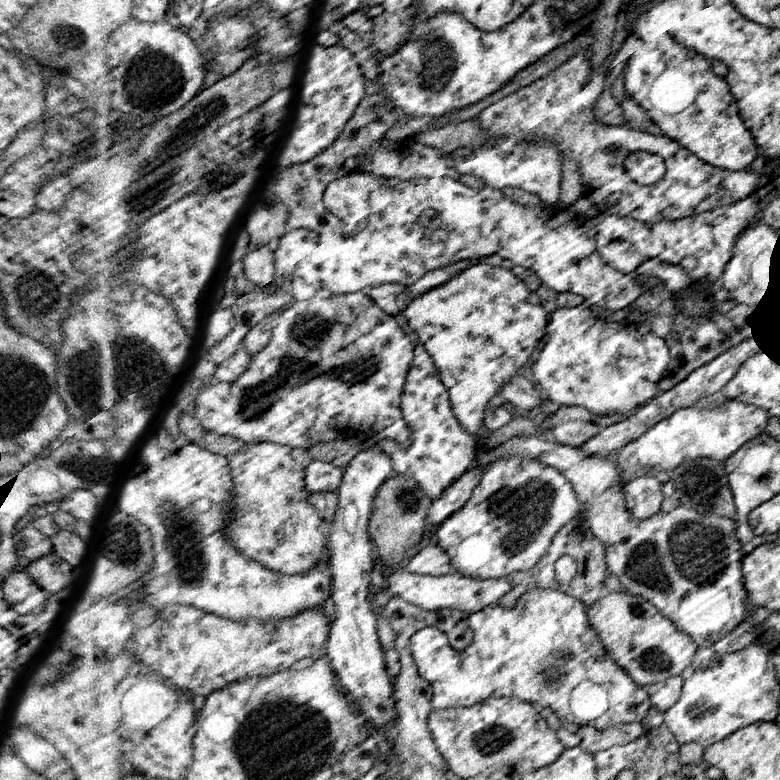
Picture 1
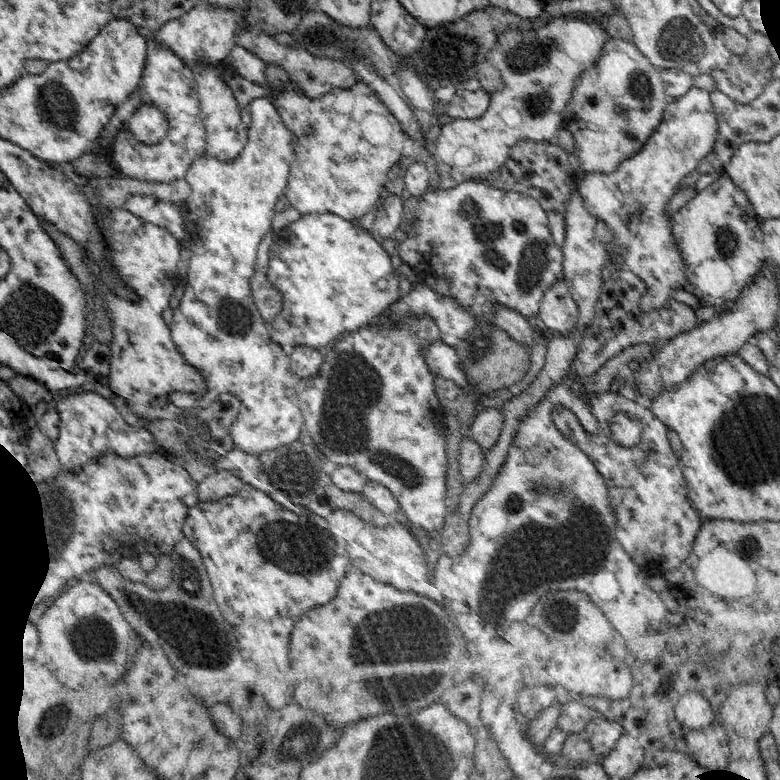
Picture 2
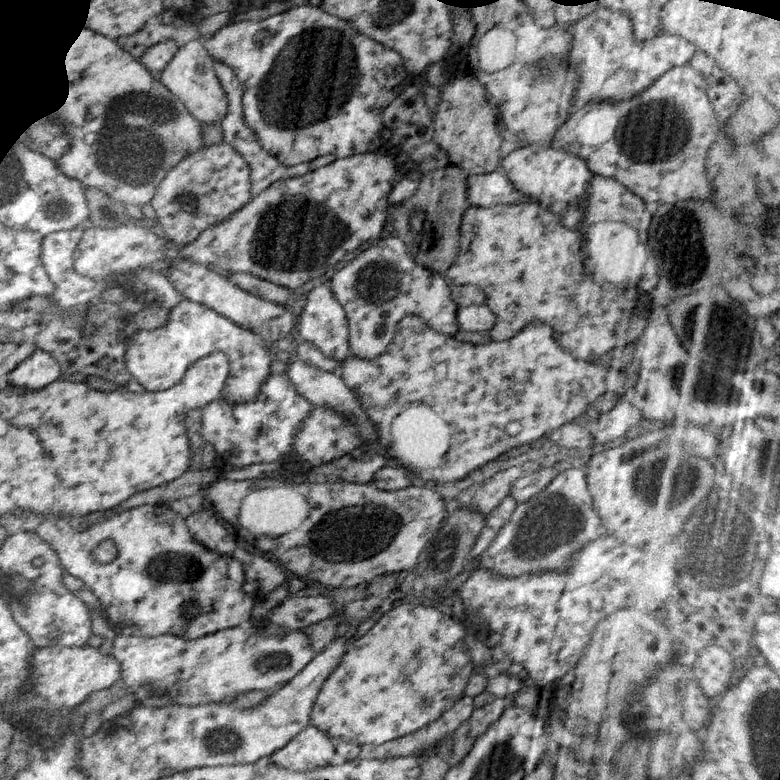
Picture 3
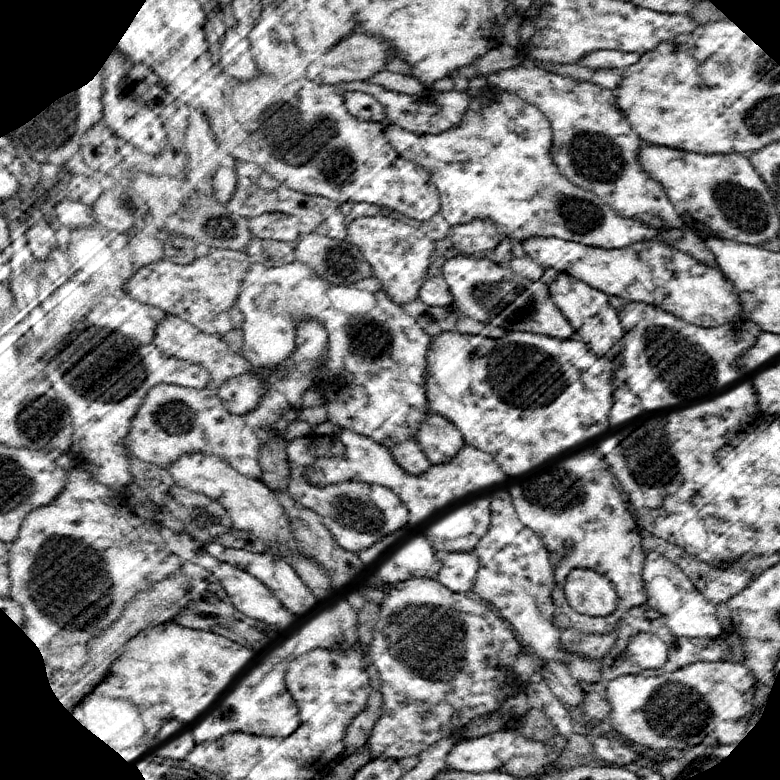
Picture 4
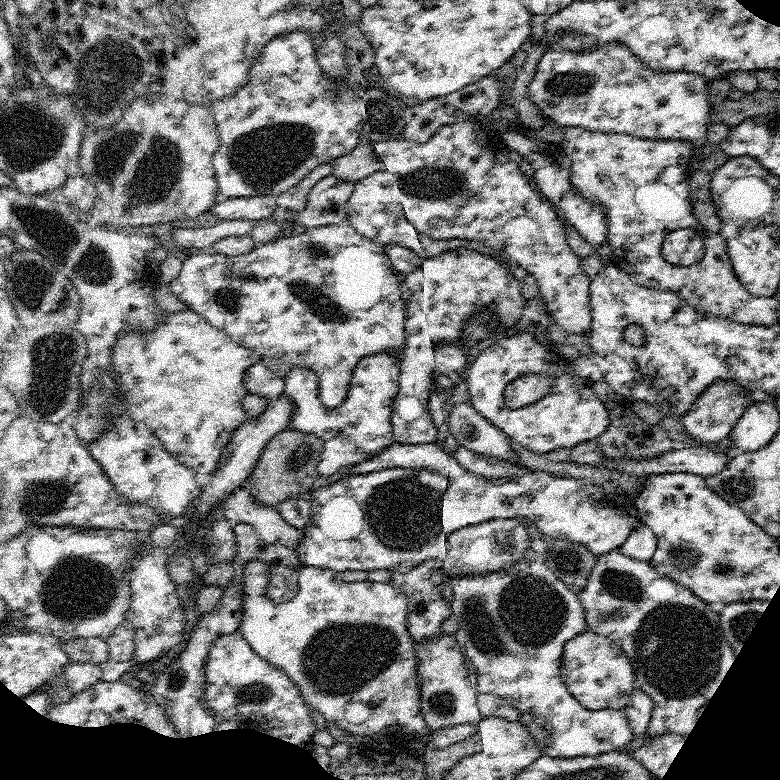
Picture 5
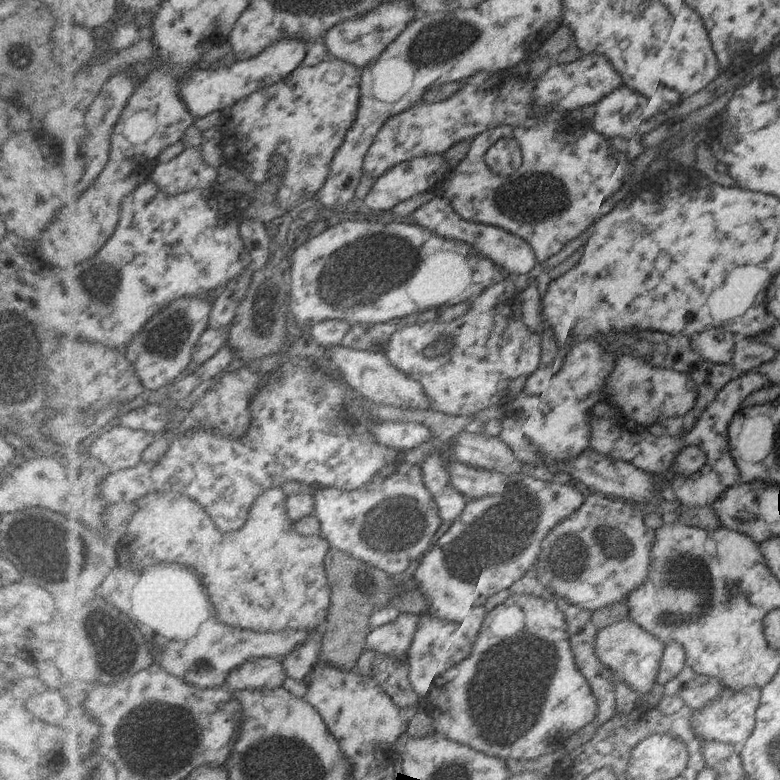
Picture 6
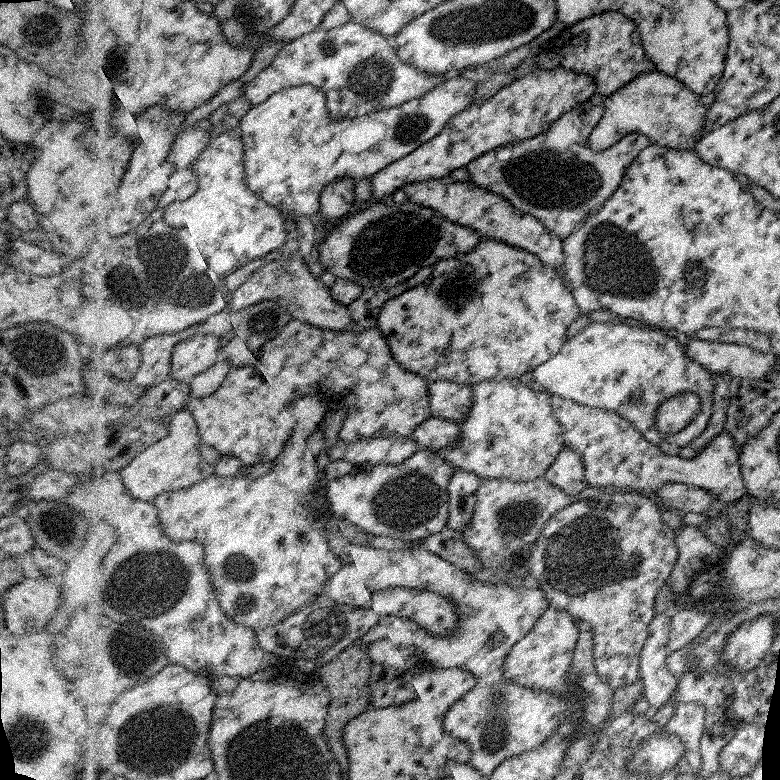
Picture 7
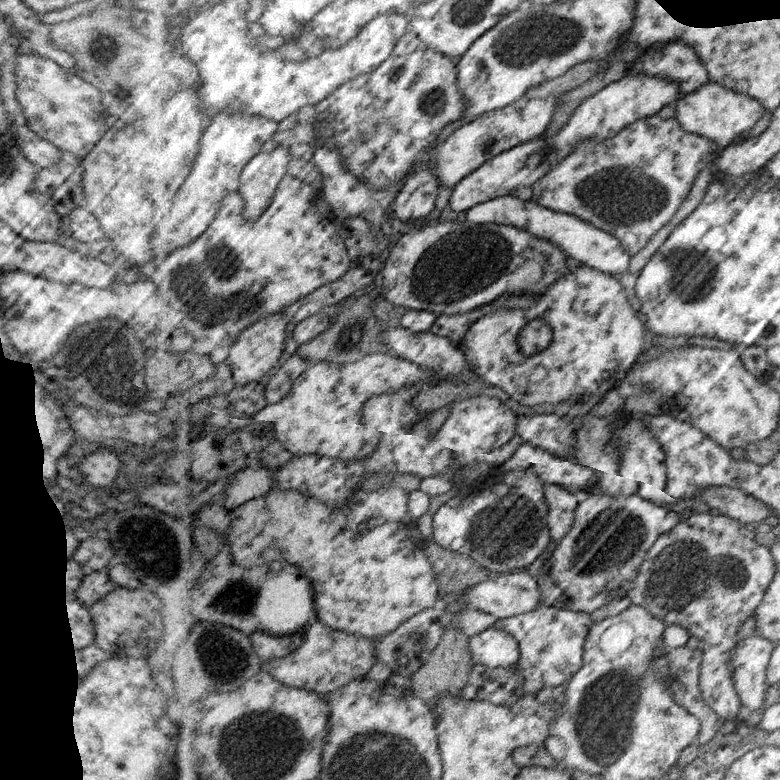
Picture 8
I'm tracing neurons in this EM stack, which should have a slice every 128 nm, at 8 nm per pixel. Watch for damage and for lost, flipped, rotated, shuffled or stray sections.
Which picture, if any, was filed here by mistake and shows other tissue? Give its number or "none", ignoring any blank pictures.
none

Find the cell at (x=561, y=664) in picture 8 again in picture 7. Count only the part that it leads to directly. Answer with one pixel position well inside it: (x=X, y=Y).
(x=430, y=609)

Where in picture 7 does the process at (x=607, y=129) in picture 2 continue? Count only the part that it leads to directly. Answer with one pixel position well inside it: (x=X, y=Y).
(x=659, y=683)

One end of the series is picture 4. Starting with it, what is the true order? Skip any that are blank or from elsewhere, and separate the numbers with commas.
4, 7, 8, 6, 3, 5, 1, 2

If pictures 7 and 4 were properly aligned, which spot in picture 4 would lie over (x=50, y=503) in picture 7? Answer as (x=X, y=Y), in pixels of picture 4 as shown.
(x=79, y=238)

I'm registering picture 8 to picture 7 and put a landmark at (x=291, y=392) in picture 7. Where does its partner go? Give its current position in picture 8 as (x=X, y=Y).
(x=366, y=417)

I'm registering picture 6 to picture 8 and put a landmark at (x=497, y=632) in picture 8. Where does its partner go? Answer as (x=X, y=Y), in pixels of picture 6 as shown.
(x=385, y=632)

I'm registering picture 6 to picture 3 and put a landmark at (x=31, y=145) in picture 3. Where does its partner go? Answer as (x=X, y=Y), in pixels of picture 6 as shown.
(x=774, y=555)

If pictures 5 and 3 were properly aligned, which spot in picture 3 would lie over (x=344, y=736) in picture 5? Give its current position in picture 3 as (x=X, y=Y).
(x=283, y=4)

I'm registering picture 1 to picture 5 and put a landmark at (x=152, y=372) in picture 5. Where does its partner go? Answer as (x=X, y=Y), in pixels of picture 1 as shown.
(x=221, y=518)

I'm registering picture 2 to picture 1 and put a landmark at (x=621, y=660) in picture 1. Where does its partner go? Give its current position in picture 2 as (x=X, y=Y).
(x=640, y=121)

